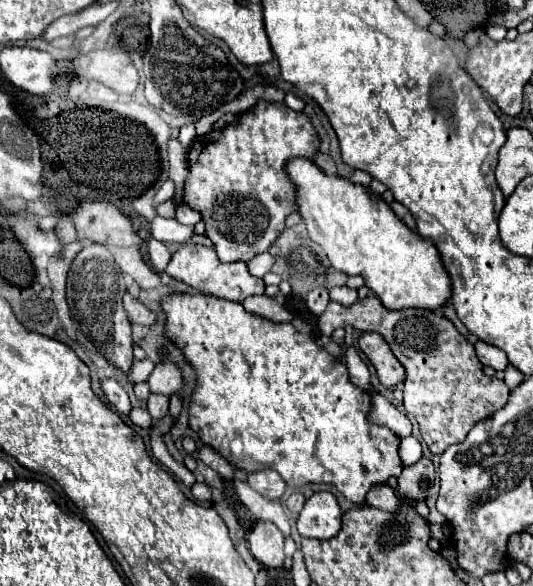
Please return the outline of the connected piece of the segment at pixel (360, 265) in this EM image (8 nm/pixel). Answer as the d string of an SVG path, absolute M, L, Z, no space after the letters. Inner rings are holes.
M292 159L288 163L288 175L298 185L298 213L302 215L310 239L316 241L320 247L324 247L330 263L334 269L346 273L346 275L360 275L366 281L366 287L382 301L388 309L426 309L426 311L438 311L442 309L450 297L452 297L452 281L448 277L448 271L442 263L442 257L436 249L436 245L430 239L420 237L418 233L410 231L382 201L380 195L372 193L368 187L360 187L350 183L344 177L328 177L316 163L308 159Z

